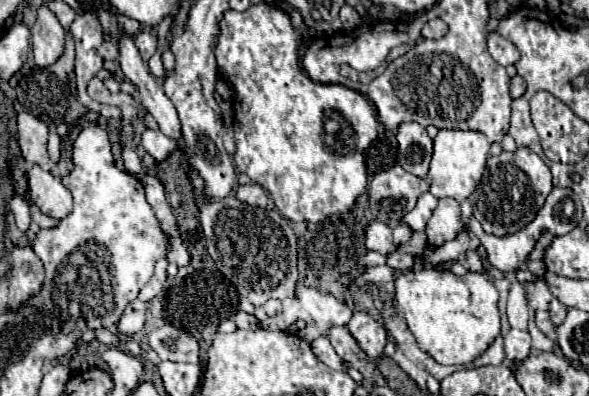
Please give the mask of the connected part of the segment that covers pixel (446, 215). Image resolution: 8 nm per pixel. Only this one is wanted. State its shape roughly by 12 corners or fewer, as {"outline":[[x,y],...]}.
{"outline":[[441,199],[427,227],[427,245],[441,247],[463,231],[459,201]]}

